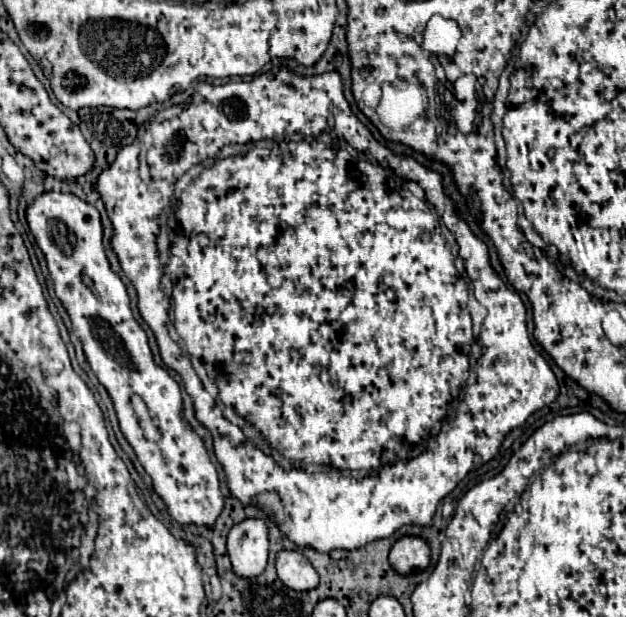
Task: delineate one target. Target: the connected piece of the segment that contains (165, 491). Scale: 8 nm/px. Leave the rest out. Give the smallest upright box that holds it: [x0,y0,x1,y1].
[26,190,224,526]

